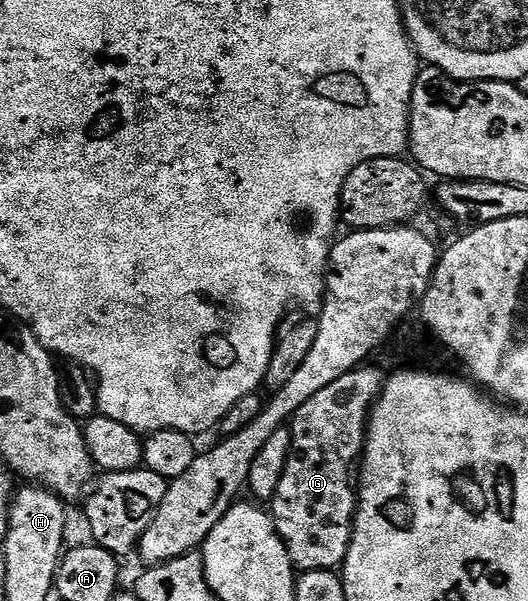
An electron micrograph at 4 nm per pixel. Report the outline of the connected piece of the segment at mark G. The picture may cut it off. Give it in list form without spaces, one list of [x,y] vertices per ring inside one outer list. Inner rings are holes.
[[[370,366],[357,367],[340,381],[332,381],[328,389],[320,389],[316,397],[300,405],[288,424],[288,461],[268,511],[299,572],[333,571],[346,559],[356,510],[356,487],[350,470],[355,470],[365,448],[366,424],[384,382],[384,375]]]

